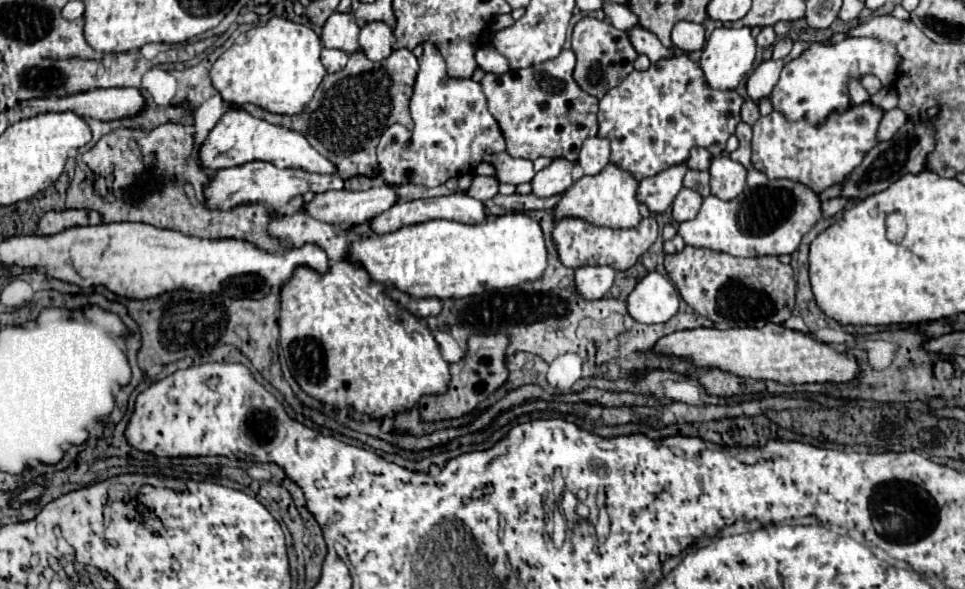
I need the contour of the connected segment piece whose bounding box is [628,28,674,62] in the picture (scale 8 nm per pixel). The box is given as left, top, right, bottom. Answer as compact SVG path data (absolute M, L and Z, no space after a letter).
M632 28L628 34L630 34L632 46L636 48L636 52L646 54L650 58L650 62L658 62L660 58L668 58L674 54L672 48L664 48L664 44L660 44L658 36L652 36L652 32L648 32L644 28Z

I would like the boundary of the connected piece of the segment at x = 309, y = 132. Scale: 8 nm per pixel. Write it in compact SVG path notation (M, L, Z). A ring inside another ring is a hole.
M406 48L394 50L388 58L380 62L368 60L362 52L354 52L350 54L348 64L340 72L324 76L314 98L296 116L272 114L254 104L230 104L230 108L242 108L260 120L300 132L324 158L336 164L336 174L342 180L348 180L358 174L374 178L378 176L376 146L382 132L392 124L402 124L406 128L414 126L408 112L408 102L412 98L416 74L418 60Z

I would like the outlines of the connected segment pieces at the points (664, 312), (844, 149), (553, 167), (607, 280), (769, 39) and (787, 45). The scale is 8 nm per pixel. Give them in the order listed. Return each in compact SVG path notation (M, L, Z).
M658 272L646 274L636 288L630 292L628 314L642 324L660 324L668 322L680 304L680 294L674 284Z
M866 102L848 108L844 114L830 114L826 124L812 126L806 120L788 122L780 112L760 116L752 126L752 166L772 178L788 178L800 184L808 184L812 192L822 190L842 182L864 158L864 154L878 144L876 130L884 116L884 110Z
M564 158L552 160L548 168L536 172L532 178L532 194L538 198L550 198L566 192L572 186L572 168L574 164Z
M584 266L576 270L576 292L580 292L580 296L584 296L584 300L598 300L602 298L612 282L614 282L616 270L610 266Z
M764 26L764 28L760 30L760 34L756 36L756 42L758 42L760 48L772 46L772 44L774 44L774 28L772 28L772 26Z
M786 36L786 38L780 38L780 40L776 40L776 44L774 44L774 48L772 48L772 58L774 60L780 60L780 58L786 58L788 54L790 54L790 50L792 50L792 40Z

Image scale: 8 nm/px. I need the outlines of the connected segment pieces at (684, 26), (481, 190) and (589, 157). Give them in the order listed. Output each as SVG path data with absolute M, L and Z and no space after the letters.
M678 22L672 30L672 44L682 52L702 50L704 40L706 40L704 28L694 22Z
M474 176L472 186L468 188L468 196L488 202L498 194L498 180L494 176Z
M598 136L588 138L582 144L578 164L582 166L584 174L590 174L590 176L604 170L610 164L610 142L604 138L598 138Z

